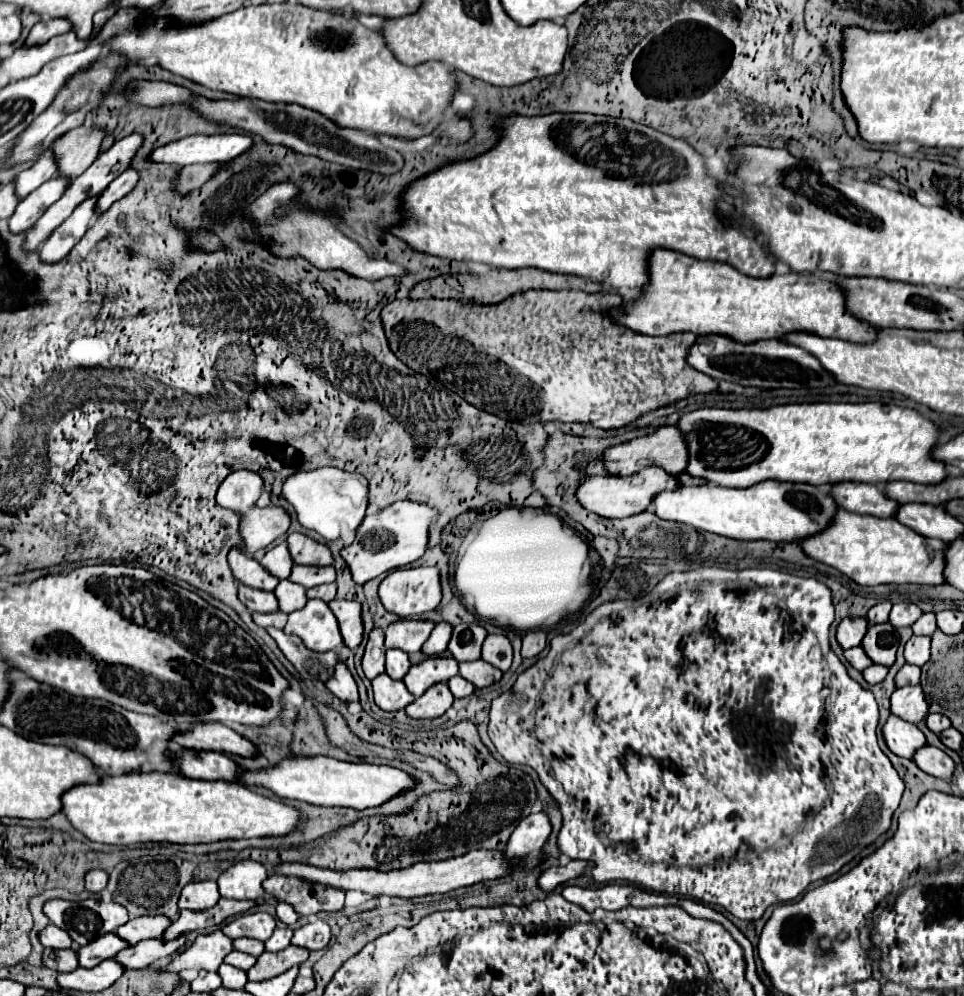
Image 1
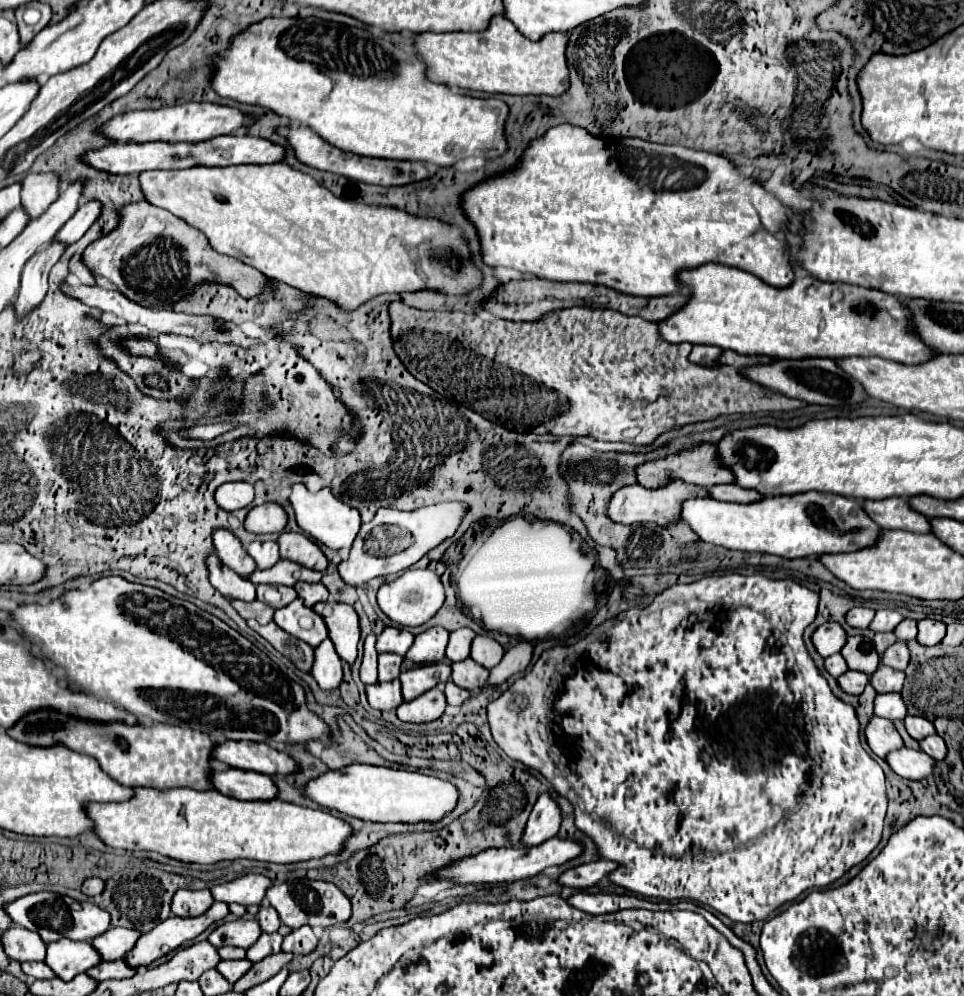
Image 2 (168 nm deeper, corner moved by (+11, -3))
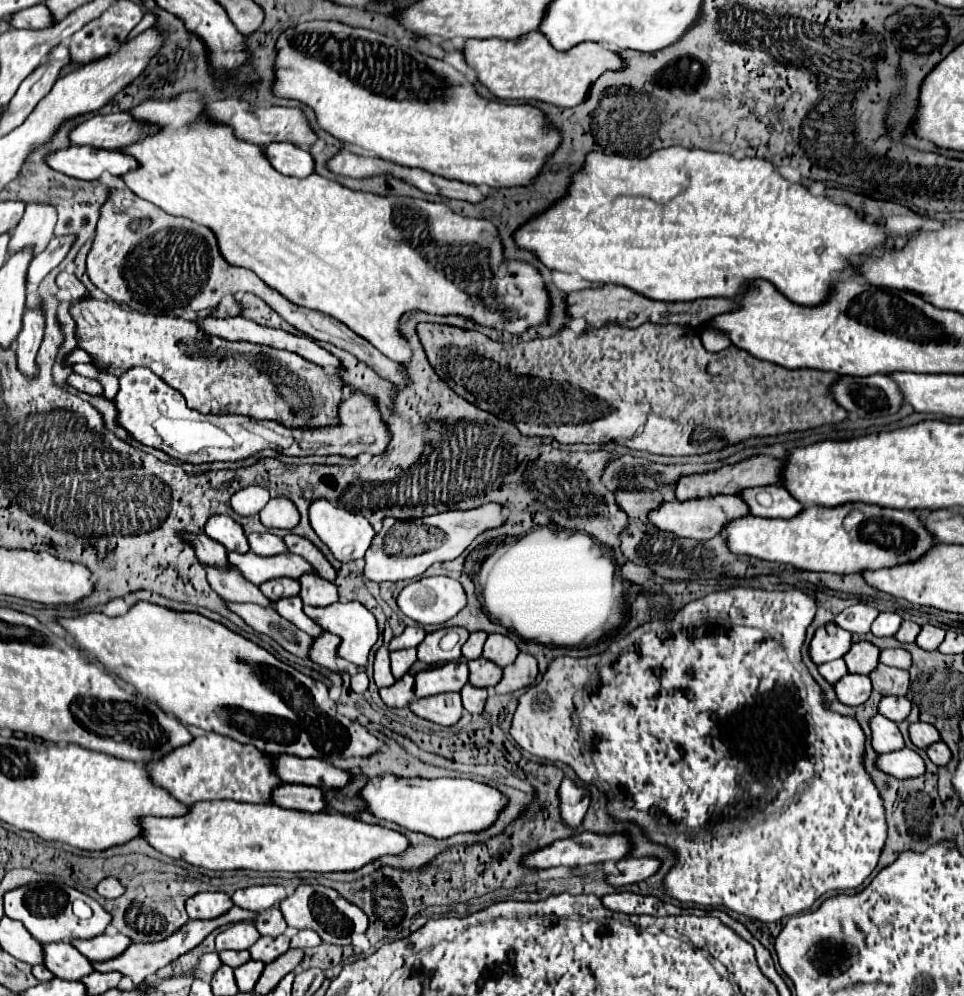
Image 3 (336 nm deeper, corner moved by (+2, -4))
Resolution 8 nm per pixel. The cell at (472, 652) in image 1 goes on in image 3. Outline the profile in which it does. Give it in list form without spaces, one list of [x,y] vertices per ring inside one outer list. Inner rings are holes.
[[[477,631],[477,633],[471,633],[467,643],[463,645],[463,657],[469,661],[469,659],[477,659],[481,657],[481,651],[483,651],[483,643],[487,639],[487,633],[483,631]]]

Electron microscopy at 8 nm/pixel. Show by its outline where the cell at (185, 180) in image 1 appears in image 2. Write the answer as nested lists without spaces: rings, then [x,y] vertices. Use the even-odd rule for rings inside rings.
[[[284,162],[272,166],[192,166],[186,170],[154,170],[142,172],[138,180],[146,202],[172,212],[204,232],[218,254],[238,258],[240,262],[260,270],[264,276],[304,294],[326,298],[346,312],[356,310],[380,294],[436,290],[448,296],[466,296],[482,284],[482,272],[474,266],[470,248],[456,226],[448,226],[436,218],[420,218],[394,206],[372,206],[342,200],[328,188],[320,186],[310,174],[304,174]]]

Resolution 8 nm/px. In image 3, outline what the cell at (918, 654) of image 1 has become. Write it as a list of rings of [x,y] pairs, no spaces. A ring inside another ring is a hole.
[[[885,649],[881,651],[881,663],[897,669],[909,669],[911,667],[911,655],[905,649]]]

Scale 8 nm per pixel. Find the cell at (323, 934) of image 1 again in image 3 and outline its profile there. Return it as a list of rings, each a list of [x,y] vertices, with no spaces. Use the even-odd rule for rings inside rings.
[[[303,929],[303,931],[299,931],[297,935],[293,935],[293,939],[291,939],[291,947],[293,947],[293,949],[319,947],[321,943],[323,943],[321,937],[319,937],[315,931],[311,931],[311,929]]]

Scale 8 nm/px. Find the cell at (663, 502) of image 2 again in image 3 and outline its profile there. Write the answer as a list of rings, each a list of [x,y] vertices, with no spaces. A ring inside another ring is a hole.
[[[711,495],[701,499],[687,499],[687,501],[667,501],[659,503],[655,509],[649,511],[649,521],[661,529],[671,531],[677,537],[691,537],[691,539],[711,539],[721,531],[721,523],[727,523],[729,519],[737,515],[747,515],[747,505],[737,495]]]

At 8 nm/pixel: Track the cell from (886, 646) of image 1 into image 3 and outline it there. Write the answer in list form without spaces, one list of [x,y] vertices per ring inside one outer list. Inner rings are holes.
[[[859,641],[859,643],[853,643],[853,647],[849,649],[849,653],[843,659],[851,673],[869,675],[879,665],[879,653],[881,651],[873,643]]]

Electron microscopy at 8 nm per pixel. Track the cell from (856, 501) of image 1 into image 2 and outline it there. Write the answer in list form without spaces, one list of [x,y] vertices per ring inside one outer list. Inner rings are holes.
[[[888,498],[884,502],[864,502],[864,510],[874,518],[884,530],[910,530],[928,534],[932,532],[930,518],[918,514],[906,498]]]

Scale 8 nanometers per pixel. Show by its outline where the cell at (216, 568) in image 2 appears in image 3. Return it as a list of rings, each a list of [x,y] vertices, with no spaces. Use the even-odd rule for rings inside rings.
[[[183,533],[183,537],[195,547],[195,553],[197,553],[199,561],[205,563],[207,567],[215,567],[215,569],[223,569],[223,571],[235,569],[235,567],[229,563],[229,559],[227,559],[227,549],[225,549],[221,543],[209,539],[207,535],[197,535],[197,537],[195,537],[195,535],[185,535],[185,533]]]

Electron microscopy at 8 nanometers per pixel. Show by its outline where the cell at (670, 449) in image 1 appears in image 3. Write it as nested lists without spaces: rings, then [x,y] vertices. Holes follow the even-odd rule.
[[[755,455],[741,459],[735,465],[725,465],[719,471],[709,471],[709,473],[693,473],[693,475],[683,475],[675,483],[675,497],[681,499],[695,499],[695,497],[705,497],[705,495],[717,495],[717,493],[733,493],[737,495],[741,489],[747,487],[759,487],[759,485],[773,485],[779,483],[779,469],[781,461],[765,455]]]

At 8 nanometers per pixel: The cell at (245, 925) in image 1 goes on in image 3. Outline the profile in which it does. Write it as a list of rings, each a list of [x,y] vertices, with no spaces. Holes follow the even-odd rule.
[[[235,923],[217,935],[217,951],[223,949],[249,949],[257,939],[259,931],[251,923]]]

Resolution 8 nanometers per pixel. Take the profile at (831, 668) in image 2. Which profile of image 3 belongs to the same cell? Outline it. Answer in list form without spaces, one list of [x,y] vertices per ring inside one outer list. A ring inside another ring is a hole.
[[[835,659],[835,661],[829,661],[829,663],[823,663],[819,665],[819,673],[829,681],[829,683],[837,683],[843,675],[847,675],[847,665],[843,659]]]

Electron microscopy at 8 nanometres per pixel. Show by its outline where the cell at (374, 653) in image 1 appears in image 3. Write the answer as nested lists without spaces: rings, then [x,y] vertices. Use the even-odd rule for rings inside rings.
[[[379,647],[375,653],[373,679],[375,679],[377,687],[391,687],[395,683],[391,669],[389,669],[389,649],[387,647]]]

